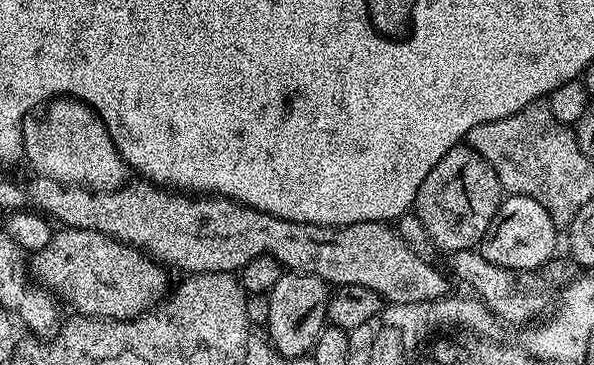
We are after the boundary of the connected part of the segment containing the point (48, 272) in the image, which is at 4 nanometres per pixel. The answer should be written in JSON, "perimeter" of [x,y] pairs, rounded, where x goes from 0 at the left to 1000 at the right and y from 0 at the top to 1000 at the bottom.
{"perimeter":[[[108,622],[89,638],[84,671],[59,690],[57,737],[67,748],[66,767],[99,811],[109,808],[130,841],[126,849],[133,860],[172,874],[219,874],[236,863],[278,805],[276,784],[283,775],[281,759],[276,756],[278,734],[264,721],[258,701],[244,699],[231,677],[187,655],[184,644],[136,622]]]}

